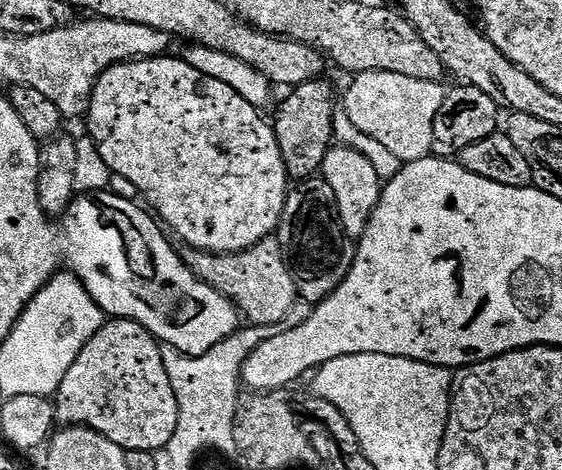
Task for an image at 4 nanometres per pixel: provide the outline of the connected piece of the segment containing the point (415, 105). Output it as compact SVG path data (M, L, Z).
M358 72L352 77L349 89L345 92L343 107L370 138L384 145L395 158L403 162L421 160L430 155L433 150L433 131L435 130L435 114L439 114L439 106L443 106L443 98L447 91L446 85L441 82L423 82L419 78L407 78L407 74L391 74L390 72Z

